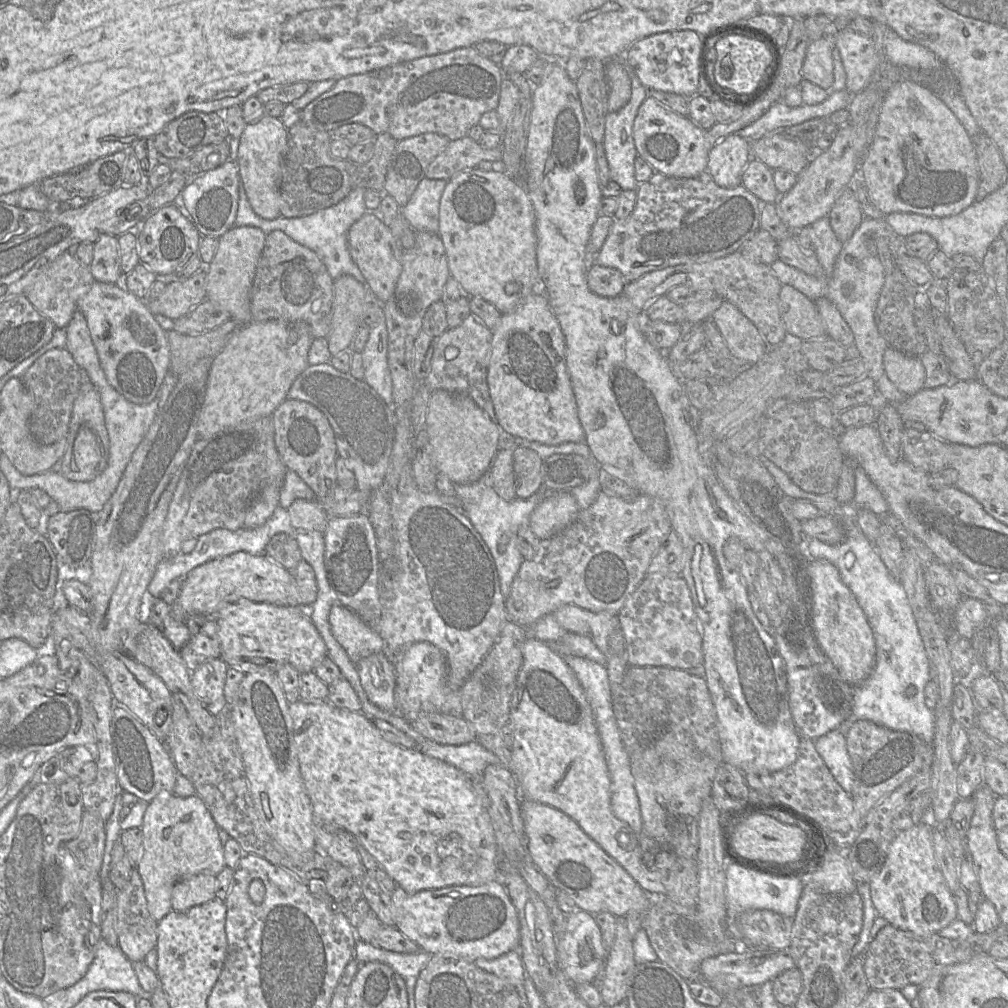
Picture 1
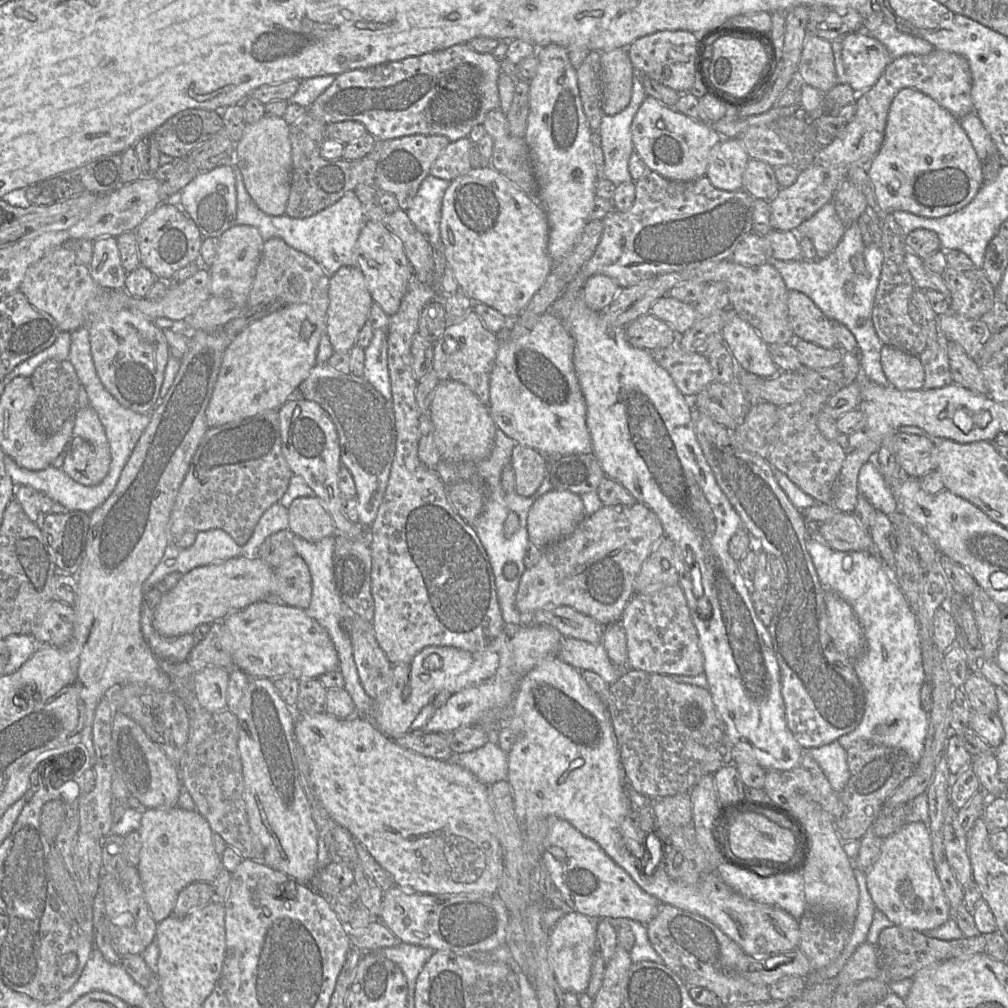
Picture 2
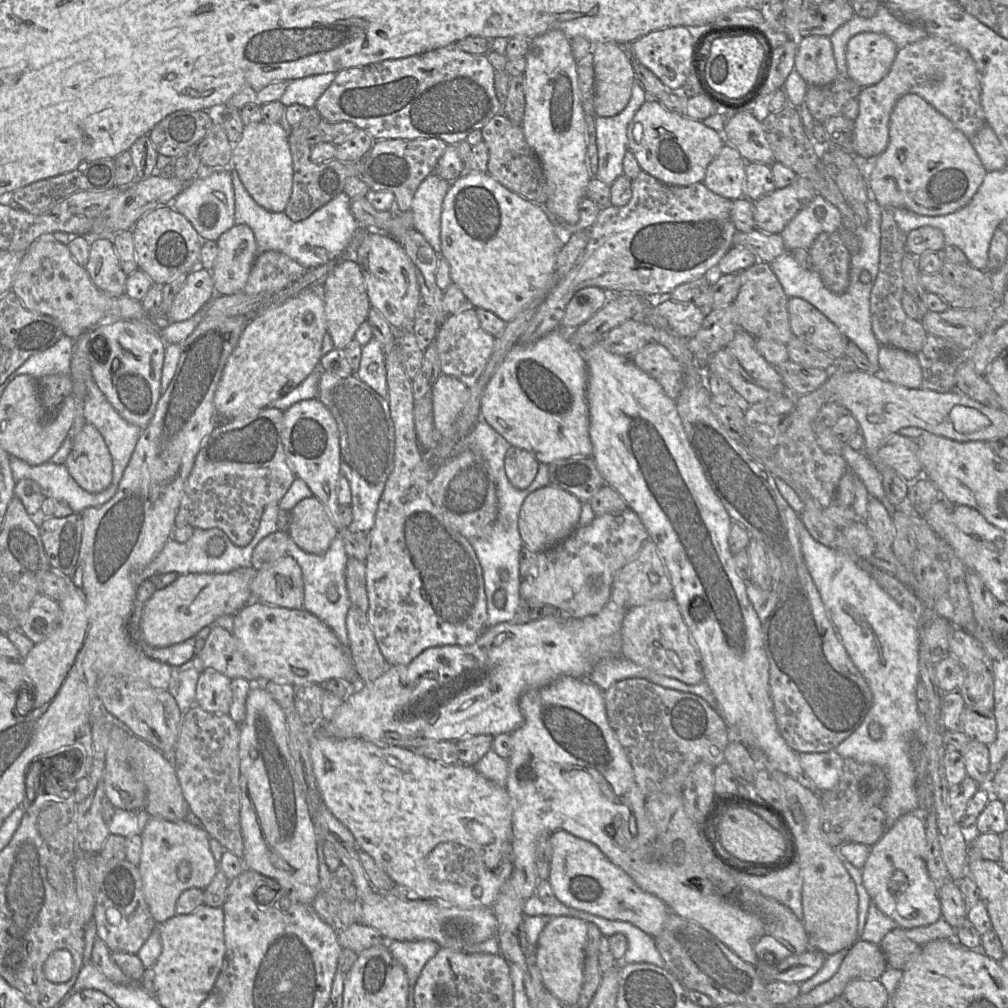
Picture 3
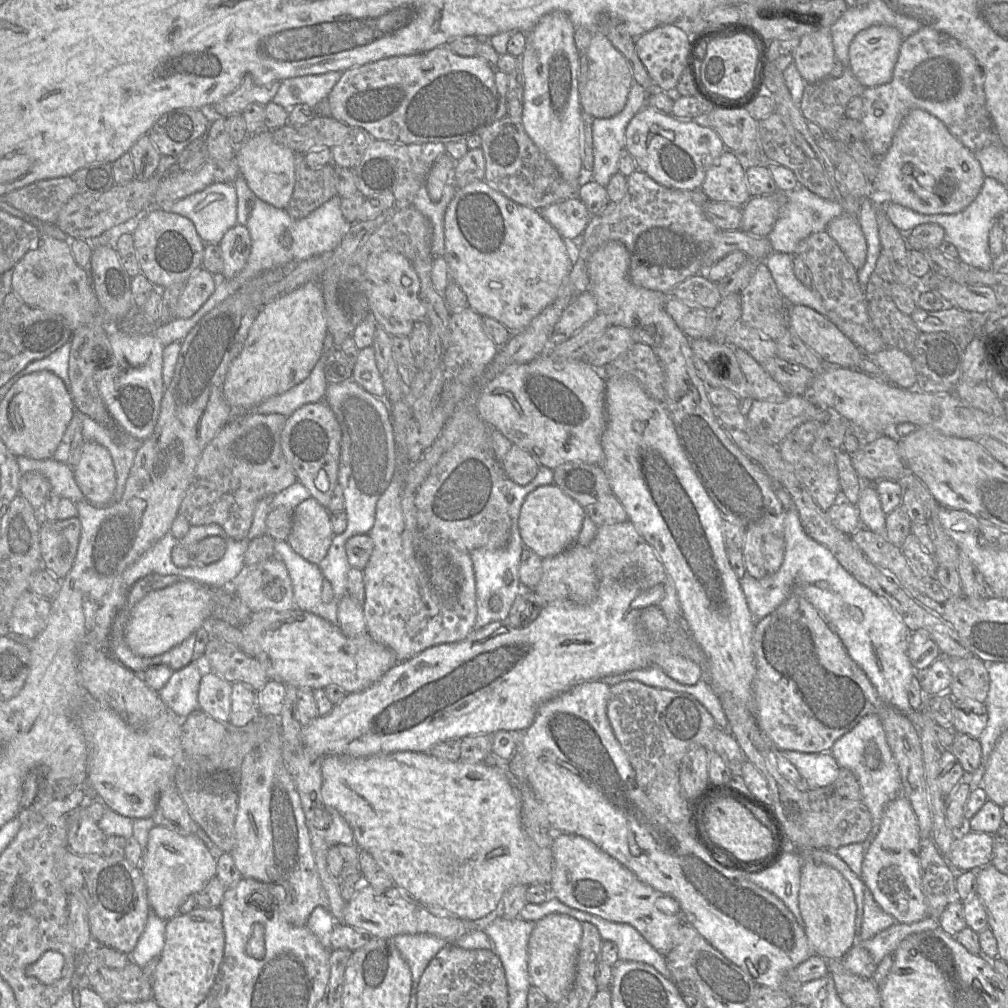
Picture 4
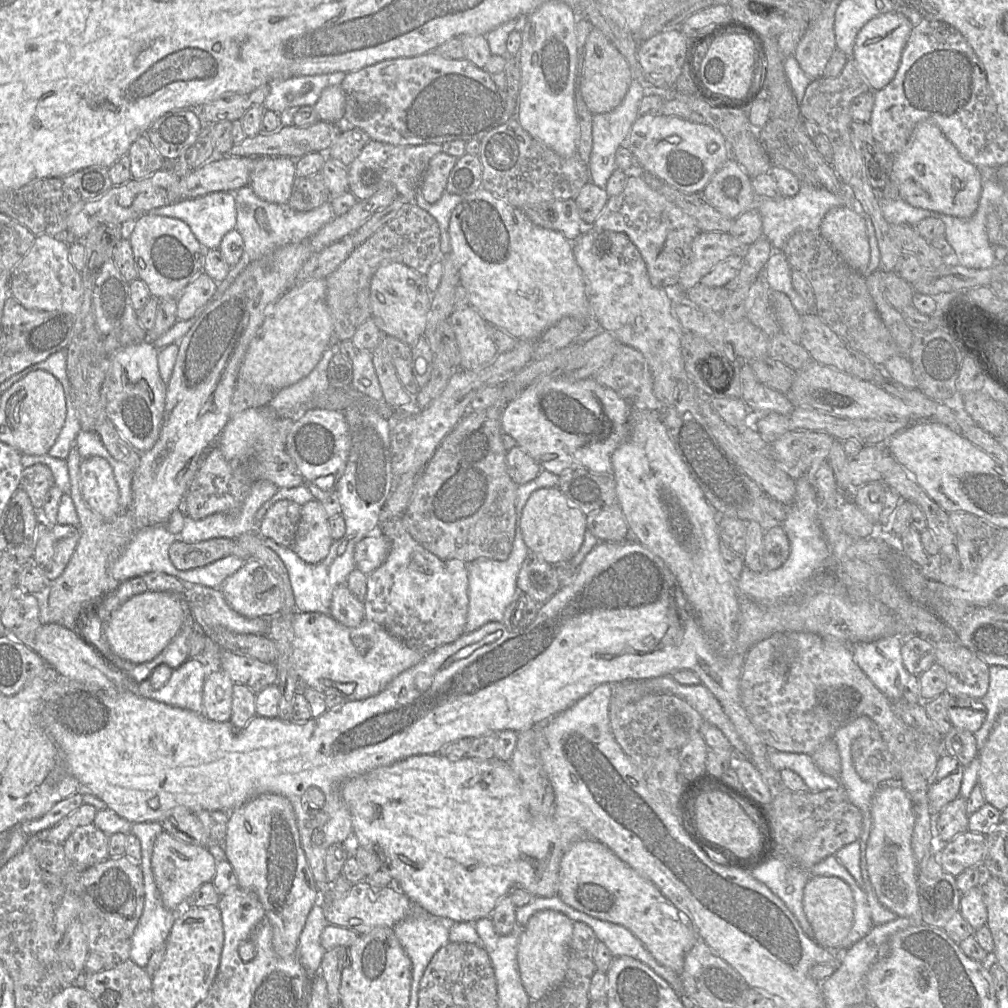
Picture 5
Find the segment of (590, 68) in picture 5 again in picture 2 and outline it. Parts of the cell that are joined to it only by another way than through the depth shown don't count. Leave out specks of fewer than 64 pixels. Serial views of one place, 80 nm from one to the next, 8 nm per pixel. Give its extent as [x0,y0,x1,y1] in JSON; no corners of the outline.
[601,48,635,115]

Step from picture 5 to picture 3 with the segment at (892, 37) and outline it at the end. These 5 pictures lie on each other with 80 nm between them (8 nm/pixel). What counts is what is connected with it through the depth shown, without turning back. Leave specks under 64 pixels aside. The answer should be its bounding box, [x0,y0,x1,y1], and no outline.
[847,32,898,88]

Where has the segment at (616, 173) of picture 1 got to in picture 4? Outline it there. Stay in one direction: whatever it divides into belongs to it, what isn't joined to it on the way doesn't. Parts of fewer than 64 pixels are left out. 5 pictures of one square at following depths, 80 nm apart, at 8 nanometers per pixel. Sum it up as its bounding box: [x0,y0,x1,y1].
[591,81,647,187]

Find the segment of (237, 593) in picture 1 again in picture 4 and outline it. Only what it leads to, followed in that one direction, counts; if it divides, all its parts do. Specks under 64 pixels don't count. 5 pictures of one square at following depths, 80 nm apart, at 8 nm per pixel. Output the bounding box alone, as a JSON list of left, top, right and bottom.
[125,580,211,657]

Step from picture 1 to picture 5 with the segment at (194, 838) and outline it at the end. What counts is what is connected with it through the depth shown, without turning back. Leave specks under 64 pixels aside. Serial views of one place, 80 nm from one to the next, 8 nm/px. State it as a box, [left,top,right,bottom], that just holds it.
[151,830,217,912]

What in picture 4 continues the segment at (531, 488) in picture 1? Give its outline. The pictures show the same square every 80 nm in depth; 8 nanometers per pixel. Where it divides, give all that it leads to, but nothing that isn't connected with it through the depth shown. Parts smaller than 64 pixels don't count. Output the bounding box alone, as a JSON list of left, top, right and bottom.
[502,444,539,486]

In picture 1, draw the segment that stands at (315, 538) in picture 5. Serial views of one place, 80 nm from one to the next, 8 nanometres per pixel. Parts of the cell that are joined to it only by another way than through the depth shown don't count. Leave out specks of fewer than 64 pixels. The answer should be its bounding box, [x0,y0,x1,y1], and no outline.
[286,499,330,534]

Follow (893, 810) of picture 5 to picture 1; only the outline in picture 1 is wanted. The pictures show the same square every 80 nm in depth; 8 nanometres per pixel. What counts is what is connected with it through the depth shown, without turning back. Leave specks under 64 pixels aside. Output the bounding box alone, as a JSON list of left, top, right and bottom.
[869,823,958,936]

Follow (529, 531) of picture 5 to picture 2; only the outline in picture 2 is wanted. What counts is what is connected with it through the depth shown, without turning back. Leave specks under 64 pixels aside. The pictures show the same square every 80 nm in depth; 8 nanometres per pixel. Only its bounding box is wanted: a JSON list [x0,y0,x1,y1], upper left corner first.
[527,489,584,548]

